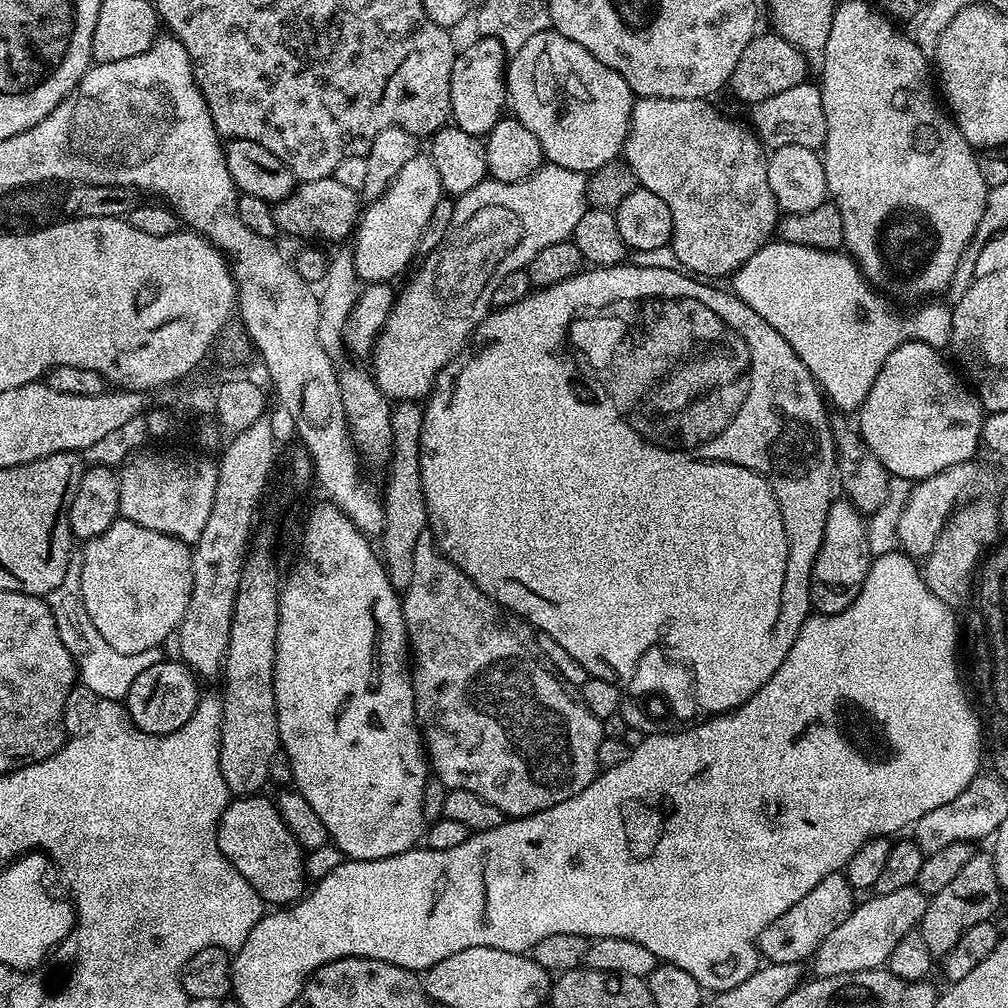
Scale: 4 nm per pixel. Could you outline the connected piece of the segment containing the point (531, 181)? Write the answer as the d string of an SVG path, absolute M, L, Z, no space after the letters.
M545 163L533 176L517 184L486 178L474 186L474 190L455 201L456 209L450 230L446 230L446 238L442 238L440 245L425 255L428 257L424 265L416 273L411 273L413 276L408 289L392 305L376 345L372 347L370 372L389 401L420 402L431 393L440 371L461 355L462 349L473 339L480 323L493 307L502 278L511 272L525 271L539 251L571 237L574 226L578 226L582 214L589 209L587 182L588 176L583 172Z

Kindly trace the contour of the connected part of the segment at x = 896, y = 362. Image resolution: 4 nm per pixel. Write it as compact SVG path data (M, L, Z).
M920 340L901 341L886 358L863 406L858 410L859 434L867 448L895 479L898 477L907 482L924 480L952 465L969 463L980 448L981 426L986 415L984 407L957 369L950 362L949 365L943 356L939 349Z

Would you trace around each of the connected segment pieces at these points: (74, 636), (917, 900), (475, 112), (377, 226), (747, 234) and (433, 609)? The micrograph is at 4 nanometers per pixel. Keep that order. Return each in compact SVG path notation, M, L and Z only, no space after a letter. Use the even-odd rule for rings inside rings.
M80 554L69 558L62 586L58 586L46 598L48 609L50 614L54 614L54 626L58 626L58 634L76 664L79 683L85 684L100 700L123 701L130 686L134 686L134 678L138 678L142 670L150 670L150 666L157 664L162 658L162 652L160 648L151 648L142 650L142 654L118 654L118 650L114 650L114 646L110 646L106 638L98 634L94 622L90 622L90 614L86 614L86 606L80 593L83 561L83 555Z
M915 886L906 890L893 890L885 896L875 894L855 905L852 913L838 926L838 930L830 933L830 938L822 942L816 952L816 976L837 976L838 974L854 974L862 970L885 967L894 954L894 946L906 938L919 925L920 919L926 914L929 897L923 890Z
M494 37L477 41L456 57L450 76L450 106L455 127L484 138L506 112L506 51Z
M418 154L406 162L385 192L363 209L357 223L350 245L361 281L369 284L392 282L395 276L409 271L408 263L420 248L422 230L426 230L426 222L443 192L444 187L431 155Z
M641 96L632 105L632 117L628 127L628 137L624 143L623 159L631 166L641 187L650 190L652 194L666 202L670 209L672 222L671 248L674 250L681 267L700 278L715 280L722 276L729 277L746 261L754 256L762 245L769 243L771 232L775 231L779 223L780 211L770 189L769 172L765 149L759 140L747 127L735 124L728 116L723 116L708 100L679 100L678 98L658 98L657 96Z
M426 530L422 533L418 538L418 546L414 546L414 578L402 594L402 607L404 625L408 631L416 722L420 726L426 759L435 779L442 781L449 790L457 788L470 790L470 794L478 794L478 798L490 802L490 806L498 806L498 810L502 810L508 818L529 816L550 806L558 806L558 802L566 802L566 798L574 798L574 794L590 786L592 779L598 775L598 746L604 741L600 719L590 714L590 710L586 710L586 706L580 700L579 691L556 673L554 666L538 646L532 625L509 612L496 600L491 600L457 564L440 551L434 543L431 531Z

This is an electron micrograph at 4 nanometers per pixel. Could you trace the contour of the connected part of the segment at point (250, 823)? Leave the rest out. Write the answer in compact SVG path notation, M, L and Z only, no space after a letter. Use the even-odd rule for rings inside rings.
M264 794L232 798L224 805L218 822L218 850L268 906L287 906L301 899L304 888L305 853L282 822L280 812Z

